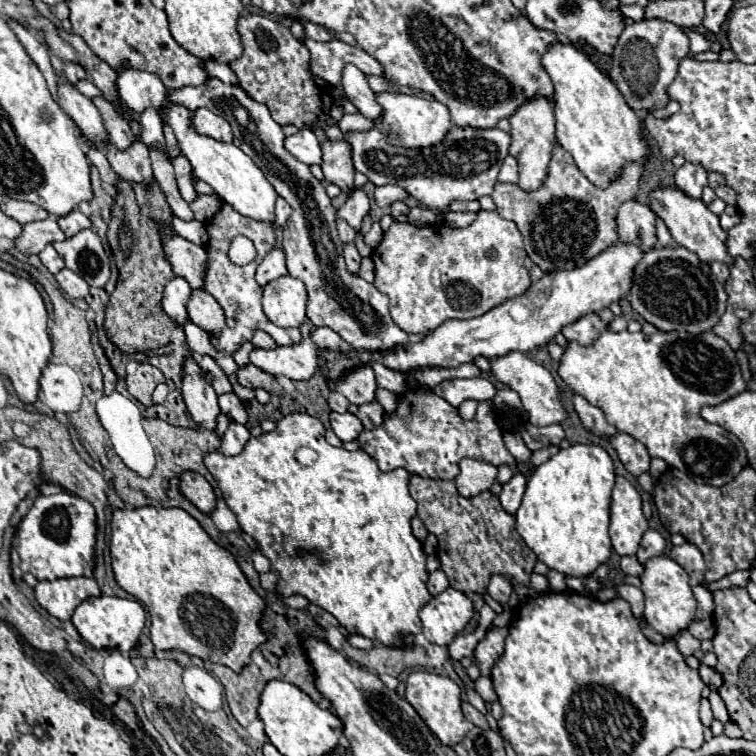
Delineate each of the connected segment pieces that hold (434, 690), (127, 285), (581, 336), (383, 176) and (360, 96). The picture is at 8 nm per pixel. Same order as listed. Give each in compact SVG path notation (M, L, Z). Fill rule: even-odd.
M417 670L417 672L411 672L407 676L407 682L405 684L407 684L405 700L415 708L415 712L421 716L421 720L435 732L435 736L443 744L453 746L453 744L461 742L465 738L465 734L473 728L473 724L461 712L461 696L463 696L463 690L451 678Z
M119 180L119 196L111 214L107 238L119 270L119 280L105 312L105 330L109 340L125 354L155 350L171 342L183 344L183 330L161 310L163 288L175 276L161 252L157 236L157 220L171 226L171 208L161 188L157 182L145 190L137 184L125 184L125 180Z
M591 312L591 314L585 314L581 316L579 320L575 320L573 324L565 326L561 332L567 340L575 340L579 344L591 344L607 326L603 324L603 320Z
M333 126L327 128L327 138L347 140L353 152L355 170L365 174L375 186L401 186L433 212L445 212L453 200L479 200L481 196L491 196L511 144L511 136L499 128L483 130L471 126L453 126L441 144L429 148L397 148L385 144L385 138L377 128L369 132L351 132L345 138L341 130Z
M353 64L343 66L341 86L345 90L345 96L357 106L361 114L365 114L371 120L377 120L381 116L381 106L375 100L375 92L369 88L365 74L357 66Z

